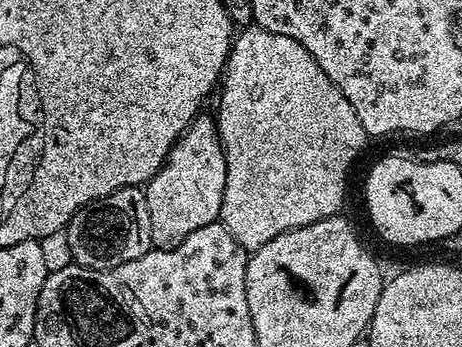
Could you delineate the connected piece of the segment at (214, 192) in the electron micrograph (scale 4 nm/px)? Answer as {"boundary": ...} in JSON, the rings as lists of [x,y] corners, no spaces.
{"boundary":[[[201,115],[189,123],[187,131],[172,145],[163,167],[147,181],[143,190],[146,207],[150,211],[150,235],[153,246],[157,249],[178,247],[178,243],[182,243],[182,239],[186,239],[190,231],[198,231],[198,227],[206,227],[219,218],[222,195],[226,191],[226,155],[215,116]]]}

